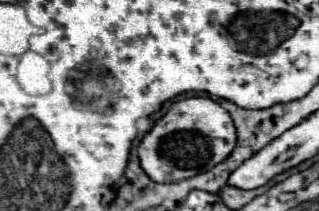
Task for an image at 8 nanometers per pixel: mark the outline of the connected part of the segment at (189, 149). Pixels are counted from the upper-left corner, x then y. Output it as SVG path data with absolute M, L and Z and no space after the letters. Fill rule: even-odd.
M208 96L176 100L138 146L142 170L154 182L178 182L224 162L236 146L230 114Z

